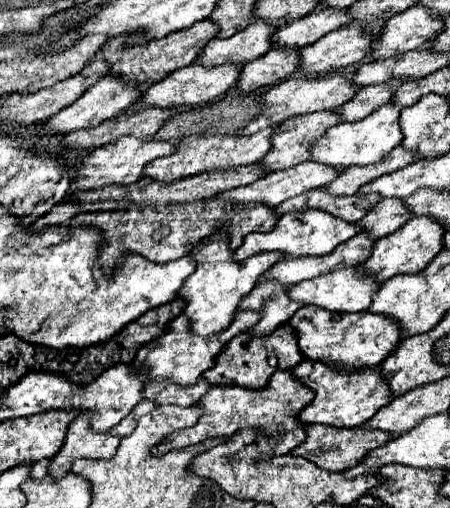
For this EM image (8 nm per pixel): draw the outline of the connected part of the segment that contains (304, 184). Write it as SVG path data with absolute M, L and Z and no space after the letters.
M304 161L304 163L298 163L298 165L282 169L282 171L272 171L264 179L258 179L252 185L244 185L244 187L238 187L234 191L230 189L226 193L220 193L218 197L232 199L232 201L242 201L242 203L260 201L260 203L266 203L268 207L276 207L282 201L286 201L290 197L296 197L302 191L316 189L316 187L322 187L322 185L330 185L330 181L334 181L334 177L338 177L340 173L342 173L342 169L336 169L336 167L330 167L330 165L322 165L322 163L316 163L316 161Z

